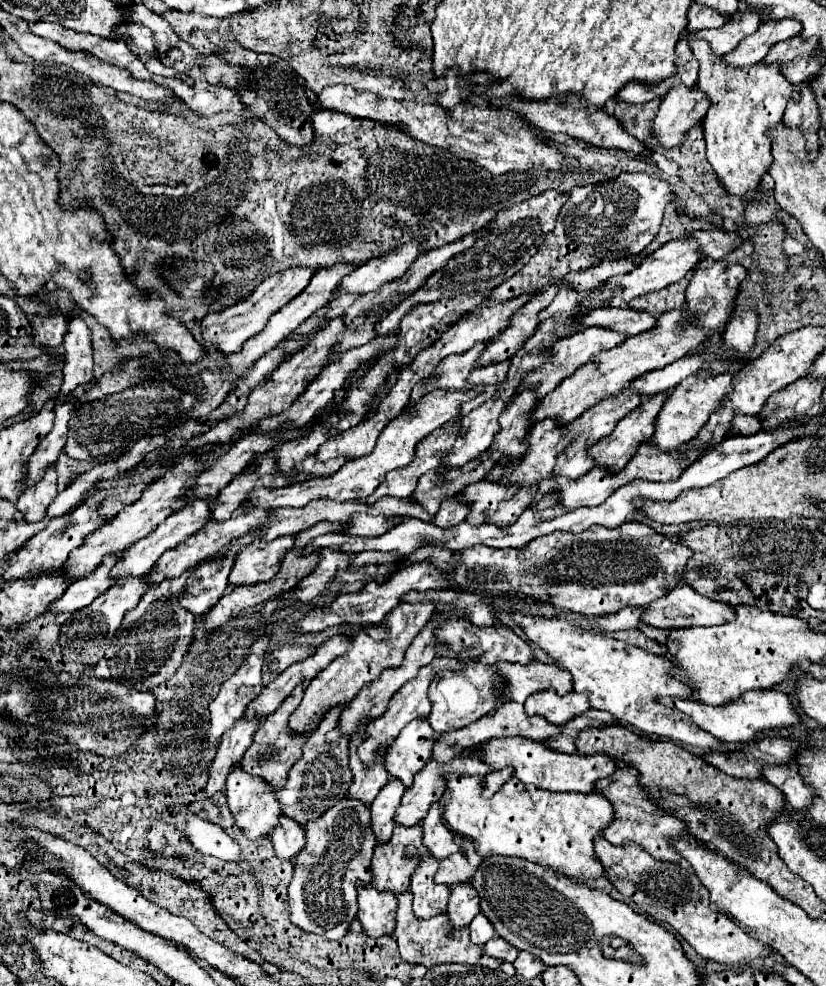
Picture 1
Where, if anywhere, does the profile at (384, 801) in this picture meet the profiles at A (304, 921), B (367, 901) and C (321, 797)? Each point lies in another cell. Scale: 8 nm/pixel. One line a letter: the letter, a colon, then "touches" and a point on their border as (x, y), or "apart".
A: touches (371, 825)
B: apart
C: apart

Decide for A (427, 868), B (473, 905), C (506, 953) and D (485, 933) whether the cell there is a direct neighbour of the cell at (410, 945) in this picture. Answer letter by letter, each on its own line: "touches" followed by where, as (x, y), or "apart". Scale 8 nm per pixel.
A: touches (420, 916)
B: touches (452, 924)
C: touches (491, 956)
D: touches (470, 938)

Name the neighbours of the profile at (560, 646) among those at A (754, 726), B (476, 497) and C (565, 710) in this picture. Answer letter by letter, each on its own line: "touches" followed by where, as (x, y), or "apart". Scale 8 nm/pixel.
A: touches (687, 715)
B: apart
C: touches (586, 695)

